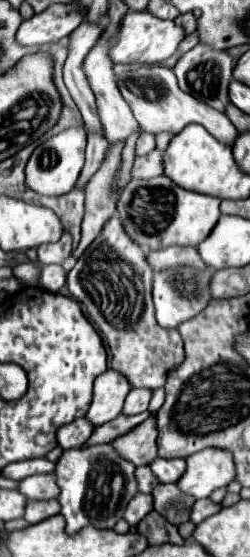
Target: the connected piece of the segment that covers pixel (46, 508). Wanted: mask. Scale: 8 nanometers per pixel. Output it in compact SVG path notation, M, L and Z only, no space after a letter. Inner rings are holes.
M46 500L46 502L28 502L26 506L26 514L24 518L30 522L30 524L36 524L36 522L42 522L50 516L56 516L60 514L60 506L56 500Z

